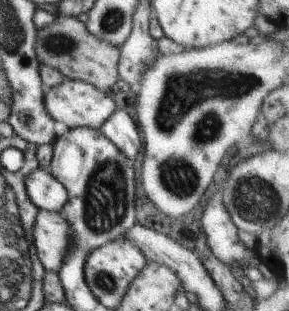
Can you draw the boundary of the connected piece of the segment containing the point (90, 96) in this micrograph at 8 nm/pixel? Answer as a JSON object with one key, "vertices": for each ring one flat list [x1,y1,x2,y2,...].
{"vertices":[[63,77,60,84,45,88,43,101,46,112,54,120,64,122,69,129,82,126,99,129,117,109,116,103,108,96,108,93,98,90,93,84,83,80,66,77]]}

